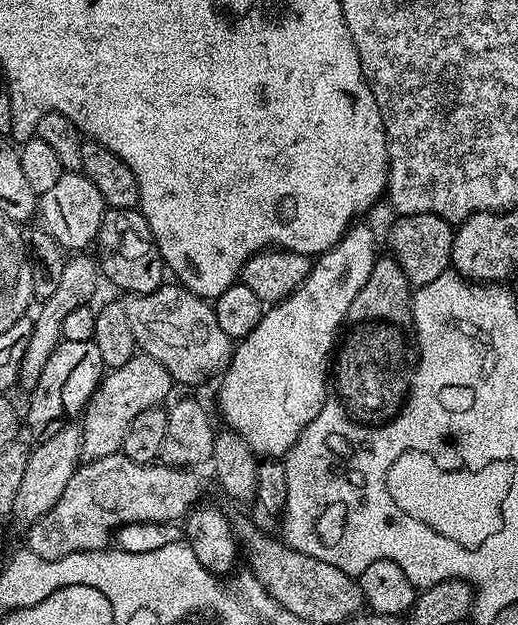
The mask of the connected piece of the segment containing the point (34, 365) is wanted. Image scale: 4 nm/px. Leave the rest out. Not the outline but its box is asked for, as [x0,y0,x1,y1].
[18,255,100,391]

